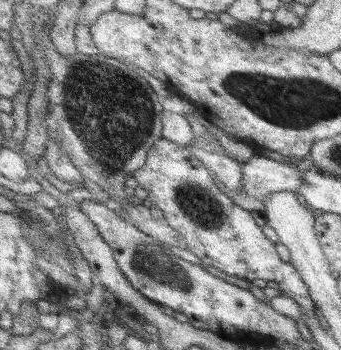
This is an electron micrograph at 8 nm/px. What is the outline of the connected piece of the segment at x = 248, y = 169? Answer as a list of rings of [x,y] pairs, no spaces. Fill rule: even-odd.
[[[254,155],[245,165],[243,165],[243,190],[245,195],[265,201],[267,197],[277,192],[295,192],[305,182],[303,177],[304,167],[311,167],[315,172],[321,173],[319,166],[303,165],[289,166],[281,164],[277,158],[265,158]]]

